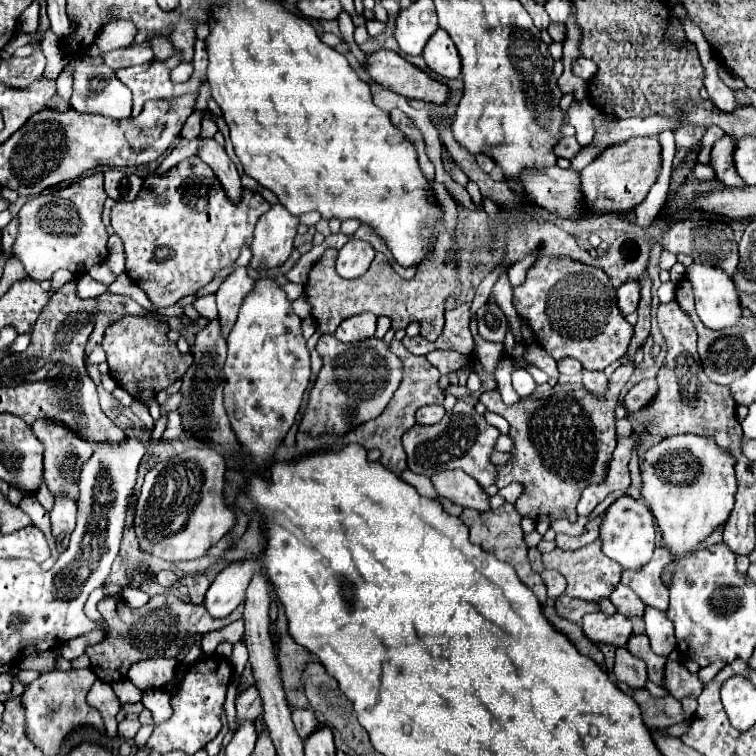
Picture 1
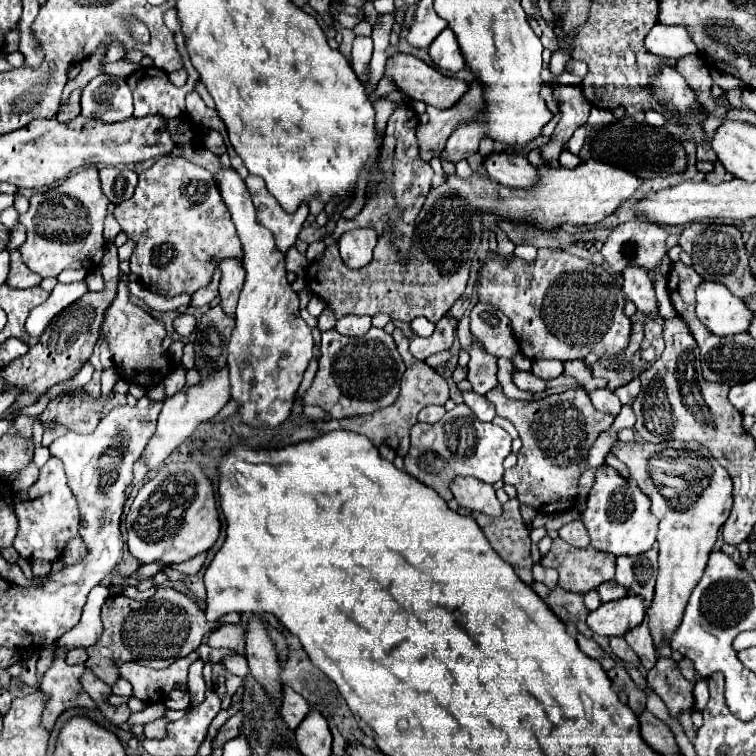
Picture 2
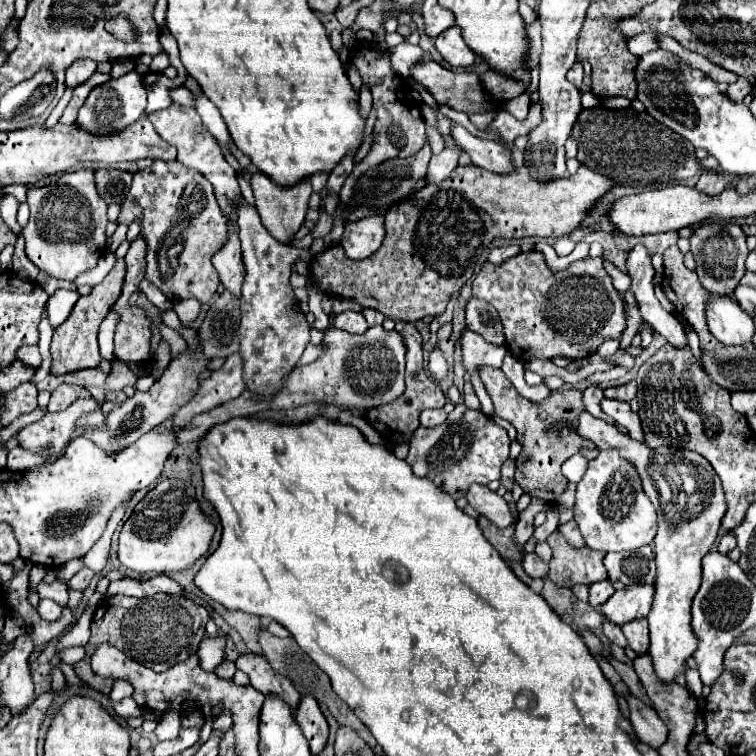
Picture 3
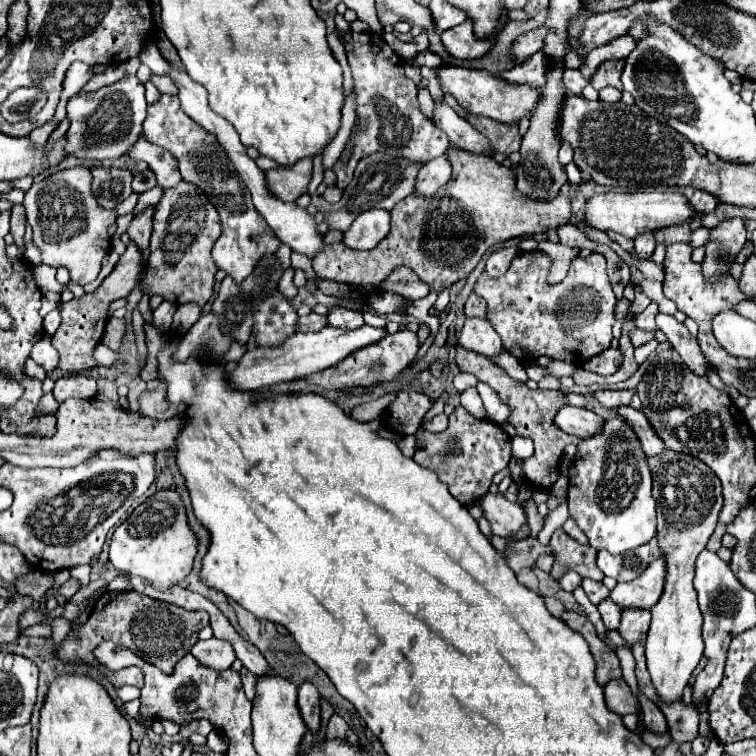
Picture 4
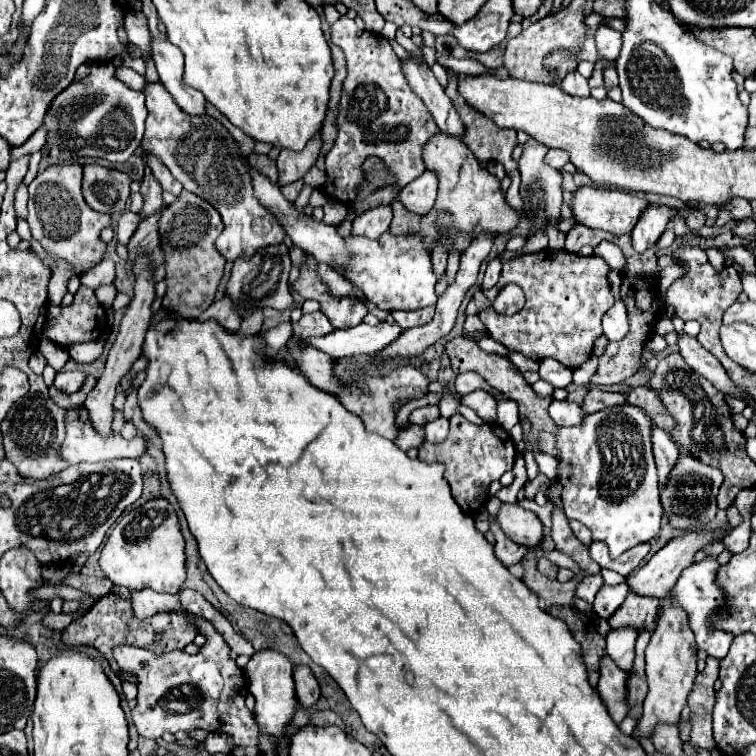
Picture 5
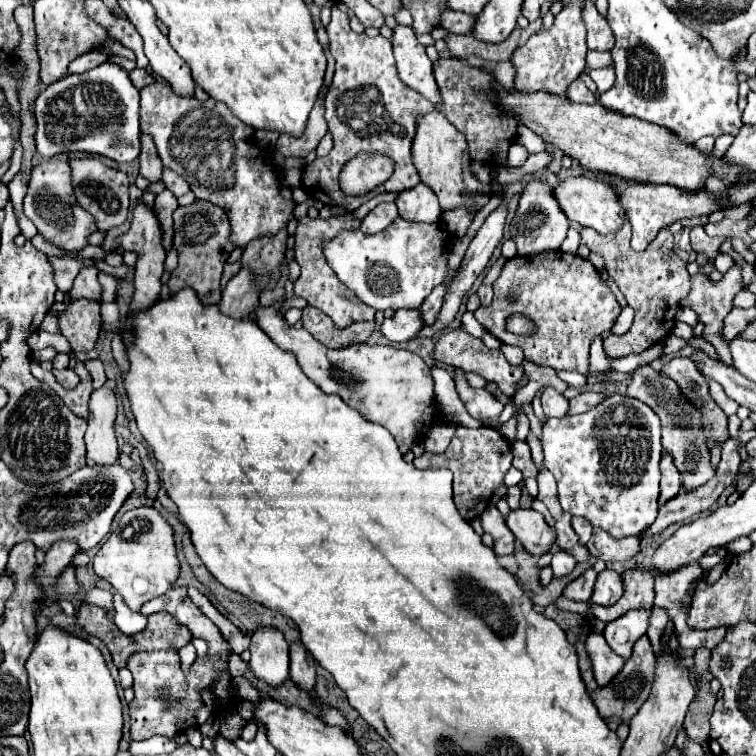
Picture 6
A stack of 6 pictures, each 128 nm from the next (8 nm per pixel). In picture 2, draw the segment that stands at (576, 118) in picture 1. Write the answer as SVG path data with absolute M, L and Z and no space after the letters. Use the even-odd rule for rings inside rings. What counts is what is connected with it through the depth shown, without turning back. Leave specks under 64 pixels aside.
M580 126L580 128L578 128L578 130L572 134L572 138L568 140L568 148L570 148L570 152L572 152L572 154L578 154L578 152L580 152L580 148L584 146L586 136L588 136L586 126Z

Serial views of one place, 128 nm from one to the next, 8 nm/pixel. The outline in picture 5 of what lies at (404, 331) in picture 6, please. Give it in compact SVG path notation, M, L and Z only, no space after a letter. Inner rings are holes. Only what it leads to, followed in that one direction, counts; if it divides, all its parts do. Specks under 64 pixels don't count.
M380 322L378 326L368 326L368 324L358 324L354 328L346 330L332 330L326 336L318 338L302 338L306 346L320 348L332 360L342 360L342 358L352 358L358 354L376 354L382 348L386 348L396 336L400 336L402 328L398 324L388 324Z

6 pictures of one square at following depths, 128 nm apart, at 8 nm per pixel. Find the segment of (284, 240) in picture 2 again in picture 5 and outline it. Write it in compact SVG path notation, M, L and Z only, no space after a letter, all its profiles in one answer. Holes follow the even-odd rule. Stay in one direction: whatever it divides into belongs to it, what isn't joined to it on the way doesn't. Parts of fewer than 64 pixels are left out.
M316 134L304 150L300 152L292 152L292 150L280 150L280 156L276 160L278 166L278 186L286 186L292 184L300 178L304 178L304 174L316 164L318 152L320 152L320 134Z

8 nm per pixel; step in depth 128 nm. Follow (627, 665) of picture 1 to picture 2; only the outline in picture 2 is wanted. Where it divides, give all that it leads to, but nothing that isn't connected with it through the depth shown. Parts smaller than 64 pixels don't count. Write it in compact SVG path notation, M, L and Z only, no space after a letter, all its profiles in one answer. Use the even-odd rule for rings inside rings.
M610 638L610 648L614 652L616 658L620 658L622 662L630 662L634 668L638 668L638 656L632 652L632 648L626 644L624 638Z

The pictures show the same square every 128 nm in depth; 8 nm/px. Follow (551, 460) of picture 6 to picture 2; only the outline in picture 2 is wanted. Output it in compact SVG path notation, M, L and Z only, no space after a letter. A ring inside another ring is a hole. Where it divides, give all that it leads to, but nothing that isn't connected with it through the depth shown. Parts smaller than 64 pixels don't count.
M614 468L596 472L596 484L588 496L588 508L582 512L582 520L590 534L590 544L600 552L614 556L638 556L648 552L656 542L658 520L650 512L648 498L636 488L636 482L622 478Z

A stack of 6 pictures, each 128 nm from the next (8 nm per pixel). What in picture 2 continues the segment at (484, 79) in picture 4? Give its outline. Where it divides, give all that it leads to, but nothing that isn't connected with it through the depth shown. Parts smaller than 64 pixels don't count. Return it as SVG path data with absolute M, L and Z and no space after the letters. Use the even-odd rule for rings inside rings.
M396 52L394 56L390 56L386 60L386 70L384 70L384 78L388 78L390 82L396 84L396 88L406 94L412 100L422 100L430 106L438 106L438 108L450 108L452 104L456 104L456 100L460 100L460 96L468 90L468 84L450 76L442 76L436 68L424 64L420 58L410 56L410 54L400 54Z

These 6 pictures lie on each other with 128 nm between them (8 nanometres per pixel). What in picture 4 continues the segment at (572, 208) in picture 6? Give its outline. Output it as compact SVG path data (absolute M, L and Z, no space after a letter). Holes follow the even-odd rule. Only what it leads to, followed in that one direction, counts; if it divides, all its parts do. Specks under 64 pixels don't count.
M648 187L629 193L606 192L606 194L596 194L586 202L586 222L590 226L604 232L614 230L630 240L634 240L644 232L656 232L660 228L684 224L694 216L696 212L690 208L688 198L678 187Z

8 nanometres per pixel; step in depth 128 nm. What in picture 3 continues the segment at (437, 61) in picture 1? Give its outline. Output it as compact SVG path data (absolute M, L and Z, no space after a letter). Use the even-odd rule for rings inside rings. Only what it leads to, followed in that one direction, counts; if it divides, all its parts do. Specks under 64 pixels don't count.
M456 26L444 30L436 38L436 50L452 66L466 68L466 66L472 66L476 60L476 54L472 54L472 50L466 46L466 42L460 36L460 28L456 28Z

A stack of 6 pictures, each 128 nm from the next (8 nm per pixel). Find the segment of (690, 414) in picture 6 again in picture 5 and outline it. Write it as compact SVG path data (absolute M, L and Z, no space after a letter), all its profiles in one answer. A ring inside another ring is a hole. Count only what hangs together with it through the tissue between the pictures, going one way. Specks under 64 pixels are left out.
M640 386L640 388L634 388L630 394L628 394L628 404L634 404L638 408L642 408L654 424L660 424L660 428L664 428L668 434L672 432L674 424L672 424L672 416L668 416L664 412L664 406L660 404L660 398L656 396L656 392L652 392L650 388L646 386Z

